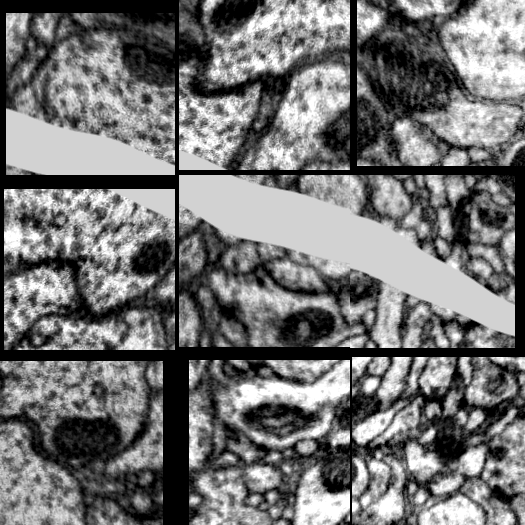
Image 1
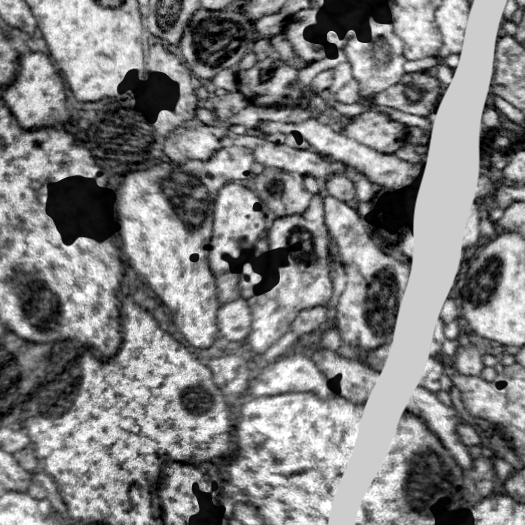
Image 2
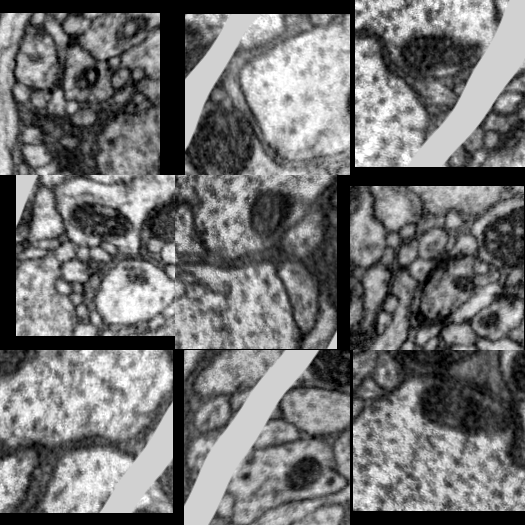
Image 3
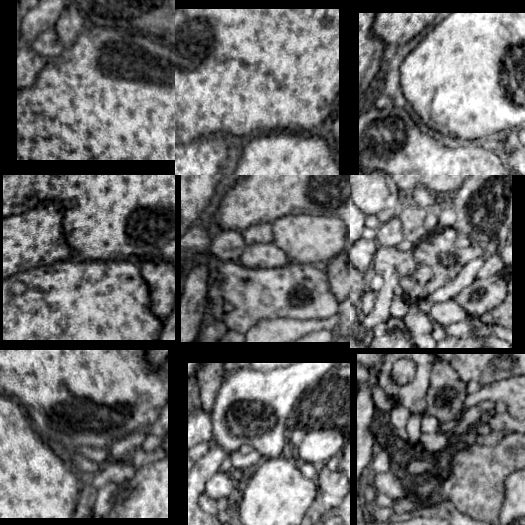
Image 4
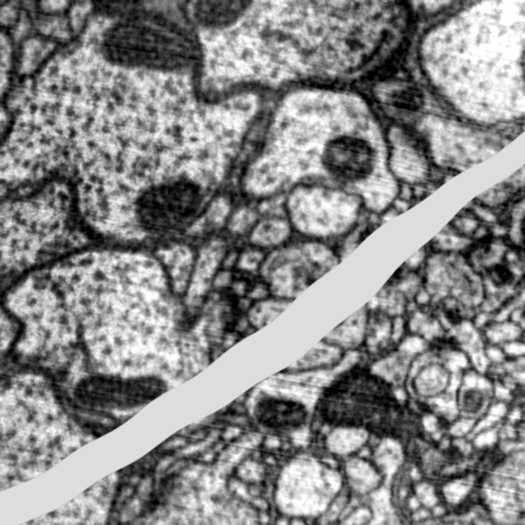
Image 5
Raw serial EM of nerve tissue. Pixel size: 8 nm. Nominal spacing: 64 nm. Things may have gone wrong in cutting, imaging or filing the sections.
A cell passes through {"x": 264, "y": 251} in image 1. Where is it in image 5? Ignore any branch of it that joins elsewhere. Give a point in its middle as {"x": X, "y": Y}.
{"x": 268, "y": 208}

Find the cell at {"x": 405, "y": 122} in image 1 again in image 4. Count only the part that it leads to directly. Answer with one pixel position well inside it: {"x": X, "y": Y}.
{"x": 370, "y": 192}

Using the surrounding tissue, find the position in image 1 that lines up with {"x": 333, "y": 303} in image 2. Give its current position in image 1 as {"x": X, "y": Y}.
{"x": 270, "y": 374}

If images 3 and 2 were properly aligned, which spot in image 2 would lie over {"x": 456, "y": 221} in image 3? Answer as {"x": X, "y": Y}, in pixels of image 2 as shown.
{"x": 198, "y": 87}

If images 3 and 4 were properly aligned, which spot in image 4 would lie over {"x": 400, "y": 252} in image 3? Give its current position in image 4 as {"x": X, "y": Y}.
{"x": 379, "y": 235}

